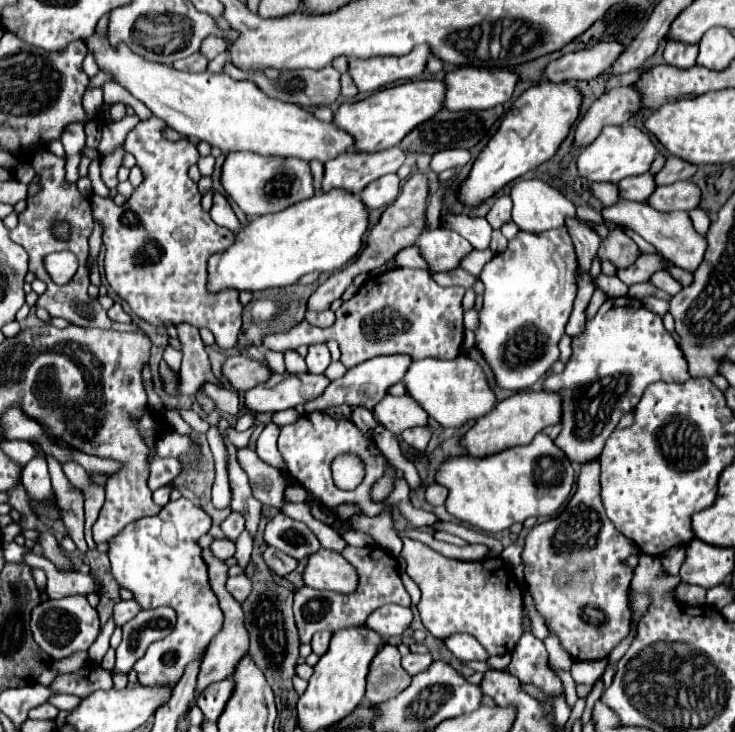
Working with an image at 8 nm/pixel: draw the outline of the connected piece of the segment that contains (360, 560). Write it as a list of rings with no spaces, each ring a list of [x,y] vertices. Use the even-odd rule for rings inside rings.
[[[369,544],[365,548],[345,546],[345,550],[341,554],[343,554],[343,558],[351,560],[351,564],[357,568],[357,574],[359,574],[357,590],[351,594],[339,594],[339,592],[331,592],[331,590],[321,592],[321,590],[315,590],[309,586],[301,586],[295,592],[293,612],[295,612],[297,630],[299,630],[299,640],[303,644],[307,644],[311,640],[311,636],[319,630],[337,632],[347,626],[365,624],[369,614],[385,604],[411,606],[411,598],[401,582],[401,576],[399,576],[399,562],[389,550],[385,550],[379,544]]]

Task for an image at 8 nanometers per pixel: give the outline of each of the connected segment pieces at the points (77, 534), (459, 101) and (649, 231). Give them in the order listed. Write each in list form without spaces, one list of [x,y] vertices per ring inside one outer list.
[[[46,456],[46,461],[52,488],[61,510],[61,520],[67,526],[67,534],[73,538],[81,552],[87,552],[87,542],[83,538],[83,496],[69,482],[58,460],[53,456]]]
[[[461,66],[445,76],[447,84],[447,96],[445,96],[445,108],[447,110],[487,110],[497,104],[505,104],[515,90],[519,76],[511,70],[487,70],[487,68],[473,68],[473,66]]]
[[[619,200],[615,206],[603,208],[601,216],[605,220],[615,222],[615,224],[633,228],[647,242],[651,242],[663,254],[665,260],[669,260],[677,268],[683,268],[687,272],[695,272],[699,268],[699,264],[703,262],[703,256],[705,256],[705,250],[707,250],[707,238],[695,232],[687,212],[665,214],[665,212],[659,212],[651,206],[647,206],[645,202],[623,202],[623,200]]]

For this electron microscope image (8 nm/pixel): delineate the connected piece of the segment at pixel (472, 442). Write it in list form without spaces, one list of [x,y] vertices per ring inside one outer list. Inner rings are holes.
[[[523,390],[517,392],[505,400],[501,400],[489,414],[477,420],[477,424],[465,434],[463,446],[467,448],[467,454],[475,456],[489,456],[519,444],[529,444],[535,434],[539,434],[543,428],[559,424],[561,422],[561,396],[557,392],[545,392],[545,390]]]

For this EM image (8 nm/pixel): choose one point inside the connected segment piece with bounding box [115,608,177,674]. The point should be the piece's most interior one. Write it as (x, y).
(148, 626)

